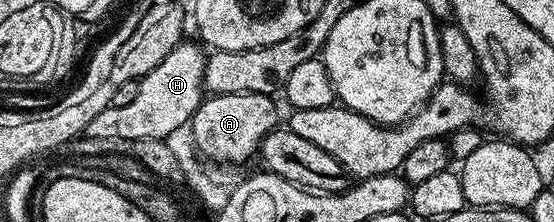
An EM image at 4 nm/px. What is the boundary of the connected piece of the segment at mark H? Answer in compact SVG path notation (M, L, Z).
M184 41L177 44L169 57L161 61L161 65L144 75L139 80L137 97L133 97L129 105L101 109L101 113L89 121L86 138L100 139L103 143L120 139L124 145L130 145L141 138L170 140L174 131L179 131L182 127L184 130L205 98L203 73L207 69L207 55L204 48L198 42L195 43Z

